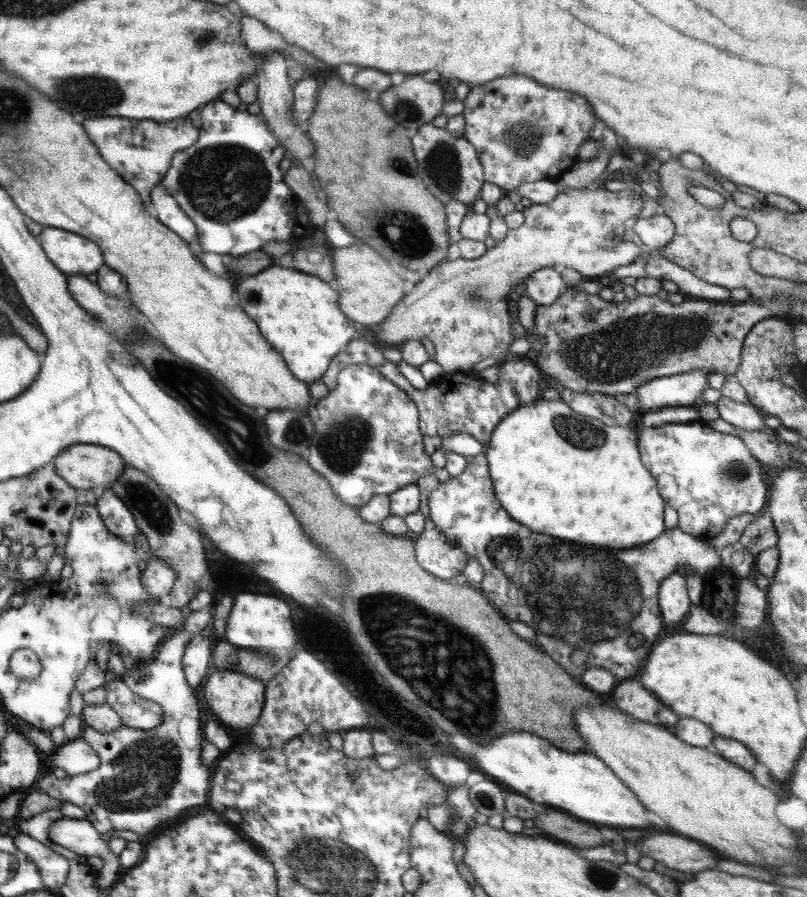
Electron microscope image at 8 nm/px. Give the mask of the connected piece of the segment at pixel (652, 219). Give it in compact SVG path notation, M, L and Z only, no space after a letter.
M664 214L638 218L632 229L651 252L656 252L658 248L667 244L674 233L672 221Z

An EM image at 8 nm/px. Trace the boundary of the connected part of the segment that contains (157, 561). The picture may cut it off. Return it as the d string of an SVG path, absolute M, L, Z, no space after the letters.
M152 556L146 564L145 570L140 574L141 586L147 590L147 594L155 600L162 600L163 596L169 596L175 572L161 560L161 557Z

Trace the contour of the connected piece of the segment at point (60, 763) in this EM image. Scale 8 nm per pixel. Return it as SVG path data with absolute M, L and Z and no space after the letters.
M81 738L67 741L52 753L53 766L63 769L67 775L86 773L98 768L98 754Z

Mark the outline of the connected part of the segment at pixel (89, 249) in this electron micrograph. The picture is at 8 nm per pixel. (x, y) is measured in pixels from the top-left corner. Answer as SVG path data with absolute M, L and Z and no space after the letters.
M43 228L37 240L46 257L64 275L87 275L104 265L99 247L82 236L59 230Z

